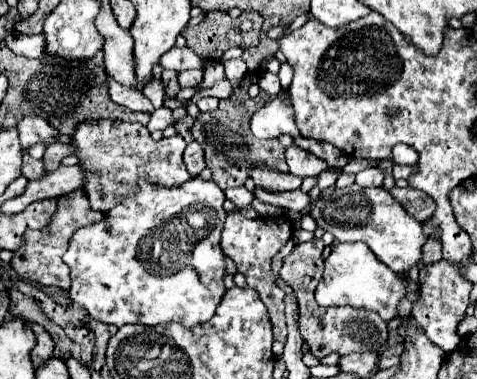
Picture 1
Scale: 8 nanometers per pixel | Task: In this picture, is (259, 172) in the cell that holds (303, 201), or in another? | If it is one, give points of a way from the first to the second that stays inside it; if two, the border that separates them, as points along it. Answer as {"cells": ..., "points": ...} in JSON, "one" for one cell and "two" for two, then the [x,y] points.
{"cells":"two","points":[[257,187],[269,192],[288,192],[300,189]]}

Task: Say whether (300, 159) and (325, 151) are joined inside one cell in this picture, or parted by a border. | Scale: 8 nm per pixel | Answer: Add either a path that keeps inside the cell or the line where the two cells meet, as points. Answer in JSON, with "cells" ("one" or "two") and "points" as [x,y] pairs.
{"cells":"two","points":[[295,145],[303,150],[308,150],[318,159],[325,161],[326,165],[329,165],[331,169]]}

